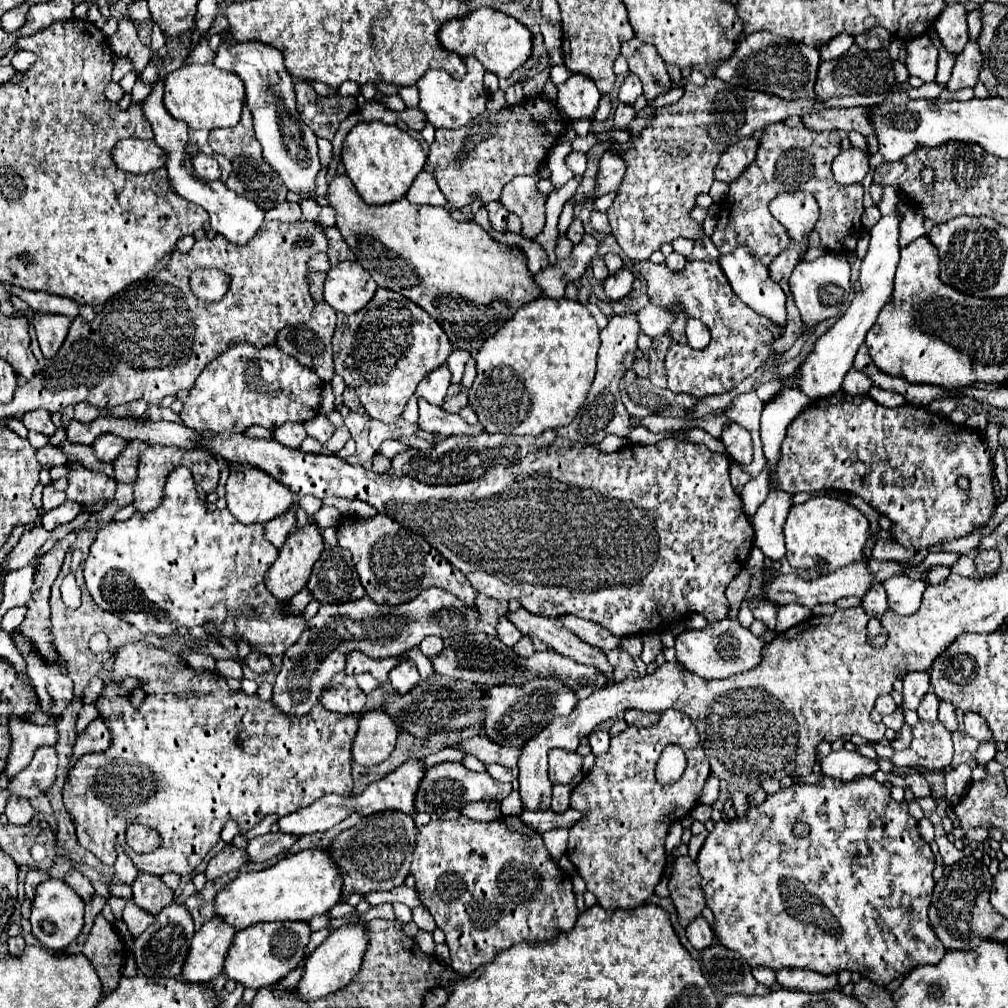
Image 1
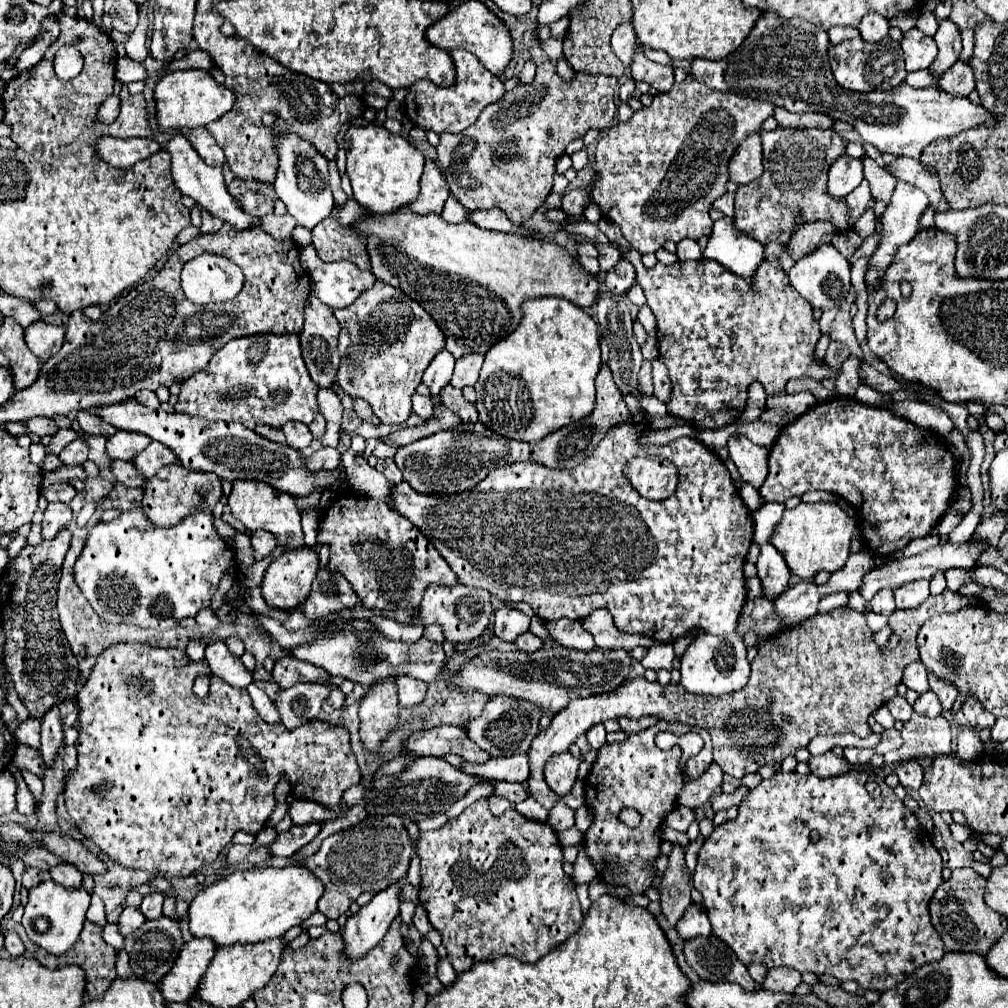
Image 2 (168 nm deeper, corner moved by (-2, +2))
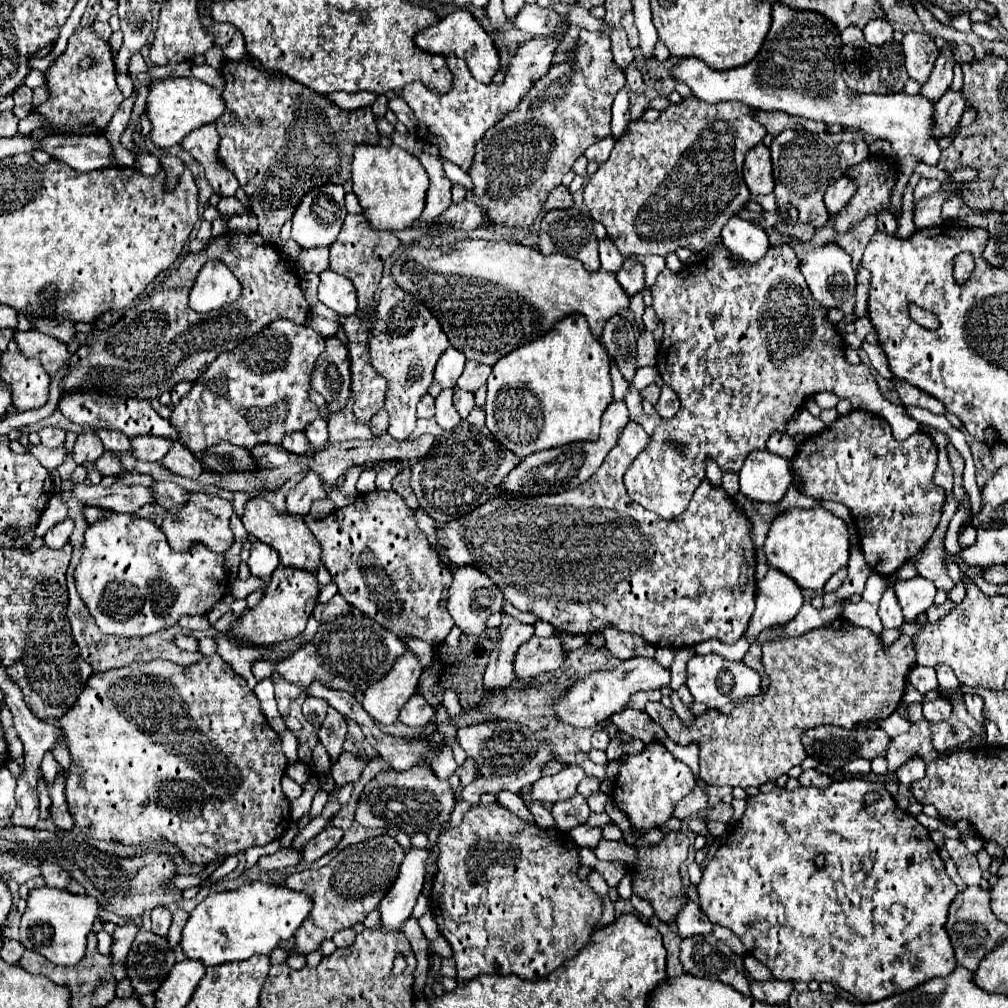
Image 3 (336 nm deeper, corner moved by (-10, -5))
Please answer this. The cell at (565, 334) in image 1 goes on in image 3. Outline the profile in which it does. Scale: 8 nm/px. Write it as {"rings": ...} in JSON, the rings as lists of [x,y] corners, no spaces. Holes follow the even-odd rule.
{"rings":[[[566,315],[548,335],[504,355],[486,381],[486,427],[518,457],[562,447],[572,441],[594,441],[600,419],[612,401],[610,359],[592,335],[584,315]]]}

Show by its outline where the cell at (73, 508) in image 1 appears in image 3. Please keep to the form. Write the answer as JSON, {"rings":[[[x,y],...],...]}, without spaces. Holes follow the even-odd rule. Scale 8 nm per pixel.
{"rings":[[[66,517],[64,521],[56,523],[52,529],[48,529],[48,533],[44,535],[44,545],[48,545],[50,549],[60,549],[68,543],[68,537],[74,531],[74,523],[70,517]]]}

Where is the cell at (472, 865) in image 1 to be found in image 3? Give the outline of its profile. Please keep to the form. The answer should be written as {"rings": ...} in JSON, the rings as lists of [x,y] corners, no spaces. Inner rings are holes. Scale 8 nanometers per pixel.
{"rings":[[[490,803],[472,807],[458,827],[438,837],[438,847],[440,855],[432,883],[430,911],[440,927],[440,935],[452,947],[458,981],[464,983],[482,973],[516,973],[522,979],[542,979],[566,959],[572,959],[590,941],[602,915],[602,899],[588,889],[586,881],[578,879],[578,847],[568,833],[530,827],[500,803]]]}

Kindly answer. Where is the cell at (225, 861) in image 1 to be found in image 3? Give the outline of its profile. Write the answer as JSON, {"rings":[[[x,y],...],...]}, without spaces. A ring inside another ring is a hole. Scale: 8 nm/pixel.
{"rings":[[[278,849],[274,855],[260,857],[258,867],[266,869],[266,871],[274,871],[274,869],[294,867],[298,863],[300,863],[300,851],[296,851],[296,849]]]}

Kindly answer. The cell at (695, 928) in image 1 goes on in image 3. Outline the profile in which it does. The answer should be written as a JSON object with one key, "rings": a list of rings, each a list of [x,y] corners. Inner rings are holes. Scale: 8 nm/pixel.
{"rings":[[[688,901],[682,911],[678,913],[678,919],[676,919],[676,925],[678,925],[678,933],[680,937],[694,937],[694,935],[708,935],[712,931],[712,923],[710,919],[702,913],[702,909]]]}

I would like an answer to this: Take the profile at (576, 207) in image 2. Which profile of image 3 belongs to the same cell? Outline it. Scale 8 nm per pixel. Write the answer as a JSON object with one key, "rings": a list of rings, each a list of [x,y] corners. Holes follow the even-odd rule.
{"rings":[[[560,185],[560,187],[556,187],[556,191],[552,191],[552,193],[548,195],[548,199],[546,199],[546,203],[544,203],[544,209],[546,209],[546,211],[550,211],[550,209],[568,209],[568,207],[572,207],[572,205],[574,205],[574,201],[572,201],[570,193],[566,191],[564,185]]]}

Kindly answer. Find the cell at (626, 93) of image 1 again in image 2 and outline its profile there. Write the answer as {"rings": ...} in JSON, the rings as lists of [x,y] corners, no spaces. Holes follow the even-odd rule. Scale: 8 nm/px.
{"rings":[[[636,40],[636,52],[632,56],[632,78],[638,82],[646,82],[658,92],[668,92],[674,84],[674,74],[672,66],[662,66],[644,56],[644,46]]]}

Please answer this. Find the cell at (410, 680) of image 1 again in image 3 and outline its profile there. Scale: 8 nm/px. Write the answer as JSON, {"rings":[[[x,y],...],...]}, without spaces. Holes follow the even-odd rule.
{"rings":[[[422,693],[412,695],[412,699],[408,699],[404,709],[400,711],[400,721],[410,727],[424,727],[432,721],[432,717],[434,717],[434,707],[430,707],[428,699]]]}

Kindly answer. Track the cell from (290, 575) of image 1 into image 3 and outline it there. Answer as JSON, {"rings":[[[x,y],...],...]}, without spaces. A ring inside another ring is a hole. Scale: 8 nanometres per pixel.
{"rings":[[[280,565],[266,587],[262,601],[242,615],[240,623],[232,629],[232,633],[238,637],[238,643],[252,643],[252,645],[276,645],[280,641],[294,639],[304,631],[306,621],[312,615],[312,609],[316,607],[318,595],[320,595],[320,583],[316,575],[312,575],[310,571]]]}

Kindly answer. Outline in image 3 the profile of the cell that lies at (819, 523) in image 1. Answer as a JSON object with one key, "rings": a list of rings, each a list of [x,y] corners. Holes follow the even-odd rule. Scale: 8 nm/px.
{"rings":[[[816,505],[814,509],[788,509],[778,515],[764,541],[764,553],[770,567],[790,575],[802,589],[822,591],[824,583],[842,567],[850,557],[850,533],[844,519]]]}

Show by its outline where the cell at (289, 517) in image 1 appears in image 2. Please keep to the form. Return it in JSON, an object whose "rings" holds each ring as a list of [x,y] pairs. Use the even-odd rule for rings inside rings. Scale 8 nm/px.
{"rings":[[[264,530],[250,532],[250,544],[254,548],[254,560],[256,562],[264,560],[276,548],[276,542],[272,540],[272,534],[270,532],[264,532]]]}

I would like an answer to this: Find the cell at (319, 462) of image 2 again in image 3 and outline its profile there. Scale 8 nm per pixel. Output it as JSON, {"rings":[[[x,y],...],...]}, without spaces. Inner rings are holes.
{"rings":[[[306,475],[286,495],[288,513],[306,515],[310,511],[312,501],[326,499],[326,497],[328,497],[328,491],[324,489],[324,481],[320,479],[320,475]]]}

